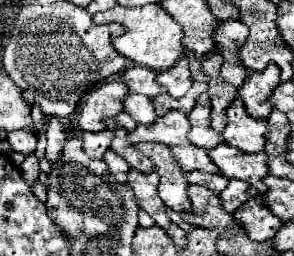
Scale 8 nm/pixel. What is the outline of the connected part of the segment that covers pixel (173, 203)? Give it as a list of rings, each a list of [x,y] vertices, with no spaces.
[[[136,143],[136,149],[154,161],[156,173],[160,175],[158,193],[160,193],[160,199],[164,201],[164,205],[178,213],[192,211],[192,203],[186,195],[188,181],[184,177],[184,171],[180,169],[178,161],[172,157],[170,149],[160,143]]]

